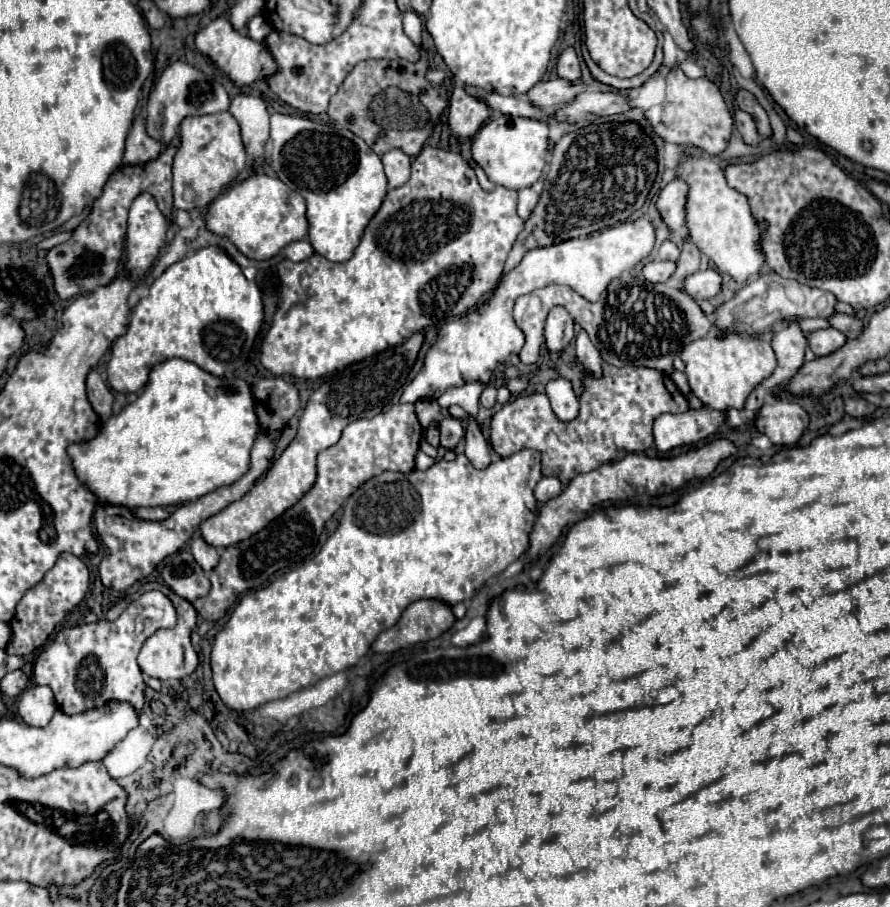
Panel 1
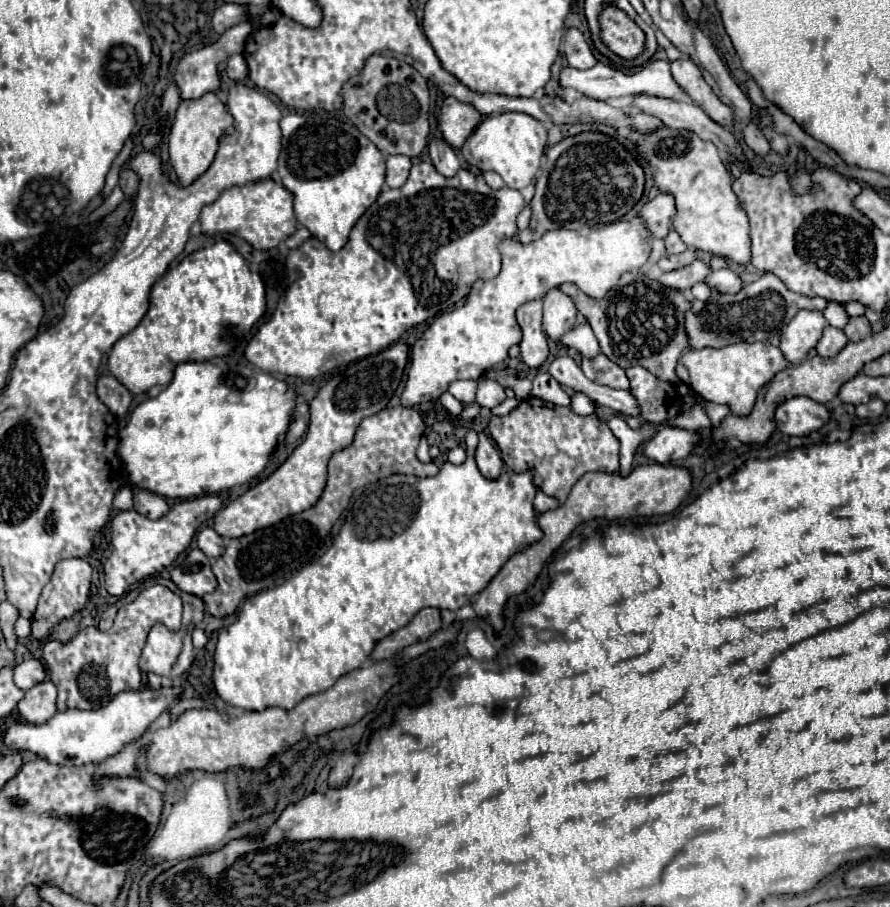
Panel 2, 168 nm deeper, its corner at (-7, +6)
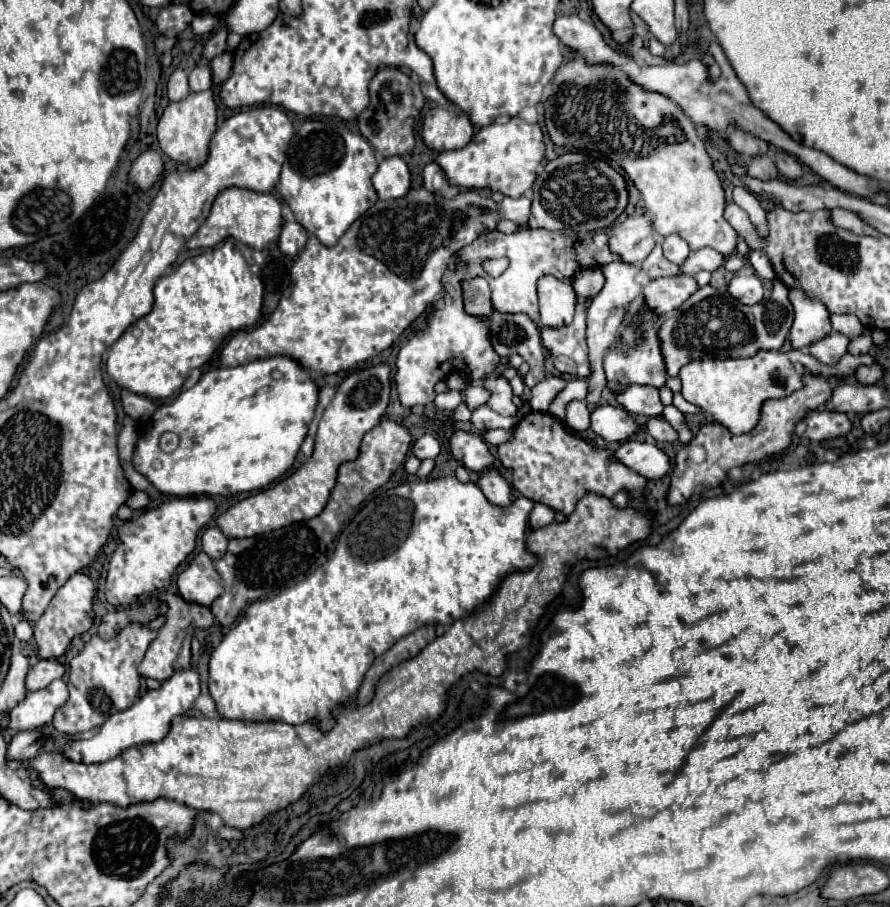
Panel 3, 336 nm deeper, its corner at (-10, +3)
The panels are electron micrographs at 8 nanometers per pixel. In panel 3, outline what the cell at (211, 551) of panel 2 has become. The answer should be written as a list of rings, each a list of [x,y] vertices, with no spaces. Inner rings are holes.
[[[210,526],[204,530],[202,534],[202,550],[212,558],[212,560],[220,560],[220,556],[224,556],[228,546],[228,538],[222,534],[222,530],[218,526]]]

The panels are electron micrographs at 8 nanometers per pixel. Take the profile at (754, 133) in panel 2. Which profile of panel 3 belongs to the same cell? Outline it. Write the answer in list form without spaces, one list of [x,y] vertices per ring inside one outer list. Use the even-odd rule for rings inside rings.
[[[756,156],[748,164],[748,176],[758,180],[774,180],[778,178],[778,170],[768,156]]]

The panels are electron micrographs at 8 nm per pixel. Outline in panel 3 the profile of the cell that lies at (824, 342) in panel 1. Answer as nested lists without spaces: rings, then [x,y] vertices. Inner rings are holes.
[[[832,332],[826,338],[814,342],[810,346],[810,354],[816,356],[816,360],[820,360],[822,364],[836,364],[846,354],[848,342],[850,342],[848,336],[840,332]]]

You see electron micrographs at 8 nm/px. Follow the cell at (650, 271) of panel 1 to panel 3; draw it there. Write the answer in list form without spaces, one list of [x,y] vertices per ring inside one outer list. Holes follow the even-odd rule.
[[[702,248],[698,252],[692,252],[688,260],[682,264],[682,274],[696,274],[700,270],[714,272],[724,264],[724,256],[712,248]]]

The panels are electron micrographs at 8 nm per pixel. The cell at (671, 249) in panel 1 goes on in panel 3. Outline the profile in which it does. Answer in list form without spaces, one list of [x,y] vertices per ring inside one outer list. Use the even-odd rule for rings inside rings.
[[[674,234],[664,238],[662,248],[664,248],[664,256],[674,264],[684,264],[684,260],[690,256],[688,244],[680,236],[674,236]]]

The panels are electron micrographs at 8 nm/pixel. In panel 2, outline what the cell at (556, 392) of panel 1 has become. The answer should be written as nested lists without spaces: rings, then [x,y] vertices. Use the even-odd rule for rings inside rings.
[[[573,393],[571,395],[571,409],[577,415],[591,415],[595,409],[595,403],[585,393]]]

